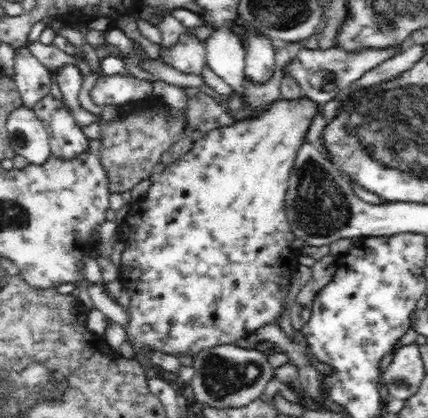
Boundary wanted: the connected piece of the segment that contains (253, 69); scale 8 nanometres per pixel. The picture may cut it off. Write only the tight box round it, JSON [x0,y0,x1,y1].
[244,34,277,83]

